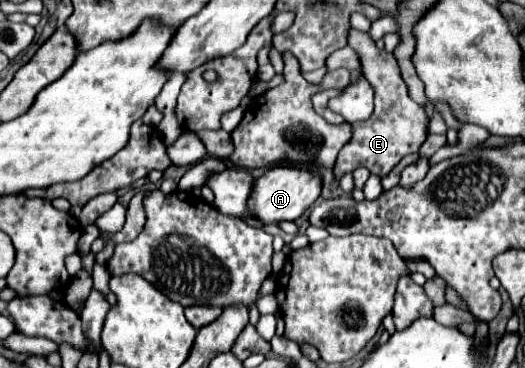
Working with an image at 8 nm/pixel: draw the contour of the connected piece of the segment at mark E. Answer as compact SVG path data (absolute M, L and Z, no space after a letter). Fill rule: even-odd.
M358 30L350 32L348 46L356 50L356 54L362 60L362 74L364 78L372 84L374 88L374 114L364 120L352 124L354 136L352 142L348 142L336 160L334 174L340 178L346 172L354 172L358 166L368 168L376 176L386 176L406 154L418 152L422 142L426 140L426 130L428 130L428 116L420 104L416 104L408 96L408 88L400 76L400 68L396 64L394 54L376 48L374 40Z

